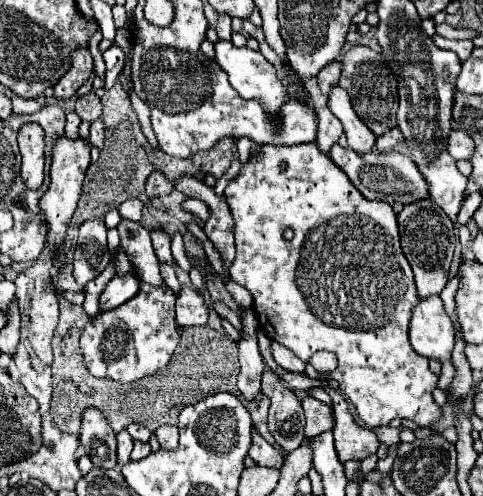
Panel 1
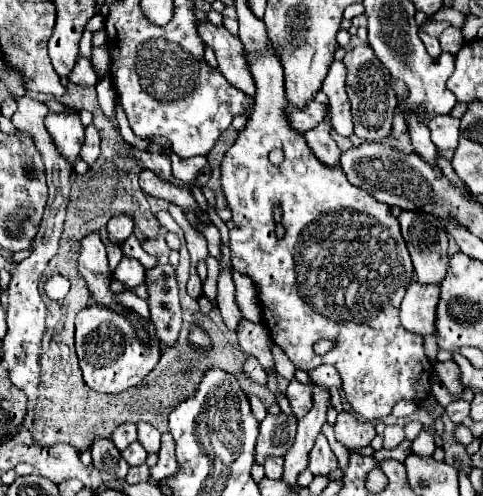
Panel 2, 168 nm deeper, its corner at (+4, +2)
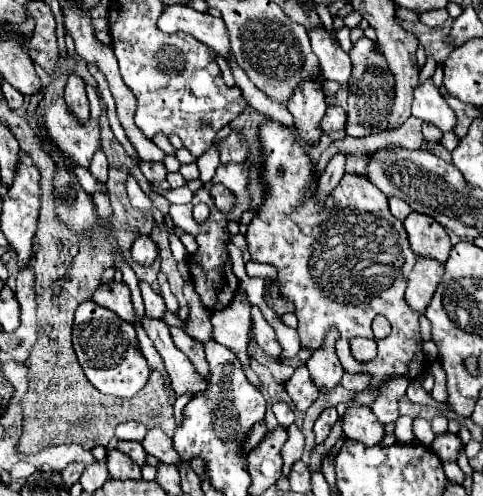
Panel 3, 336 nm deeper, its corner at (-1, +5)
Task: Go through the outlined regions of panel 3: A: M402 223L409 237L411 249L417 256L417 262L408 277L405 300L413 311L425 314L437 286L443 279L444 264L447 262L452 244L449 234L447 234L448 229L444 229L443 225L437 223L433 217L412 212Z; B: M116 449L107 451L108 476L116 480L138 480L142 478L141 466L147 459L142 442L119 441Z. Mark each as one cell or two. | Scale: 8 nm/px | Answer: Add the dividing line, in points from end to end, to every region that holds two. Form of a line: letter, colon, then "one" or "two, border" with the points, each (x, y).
A: two, border (417, 256), (429, 257), (443, 264)
B: two, border (116, 449), (124, 452), (140, 466)

